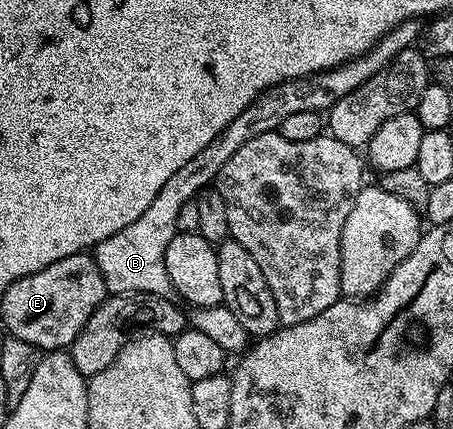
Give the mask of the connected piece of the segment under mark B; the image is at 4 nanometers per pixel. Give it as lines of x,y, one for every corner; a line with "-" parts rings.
419,20
403,21
398,23
386,34
370,51
355,57
353,61
348,61
344,65
339,65
333,69
327,69
321,73
311,73
309,77
299,77
293,81
284,81
281,85
276,85
269,89
264,96
259,97
230,127
222,130
208,146
205,147
182,171
178,171
162,187
150,205
134,221
130,227
122,227
118,235
112,235
110,239
104,239
94,247
94,256
98,267
102,271
104,281
108,285
109,294
112,295
145,295
152,293
153,298
168,297
172,293
170,275
166,275
166,247
170,247
170,239
174,239
176,232
176,220
182,212
182,207
186,207
188,201
195,201
196,197
209,188
215,182
217,175
226,167
226,162
242,143
250,143
258,135
277,132
282,123
282,119
294,115
297,111
314,111
323,114
331,109
338,99
346,99
350,91
362,87
366,79
374,79
382,67
386,67
402,51
413,48
420,40
420,30
422,28

